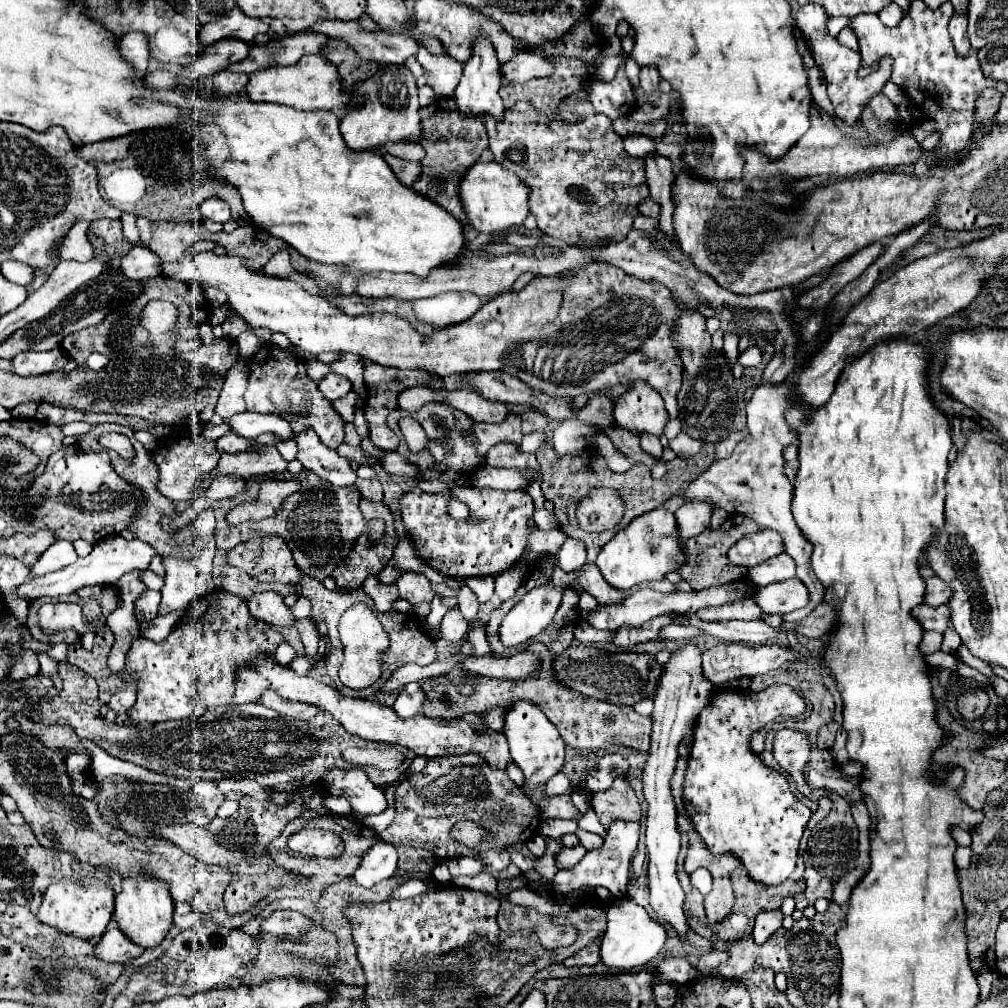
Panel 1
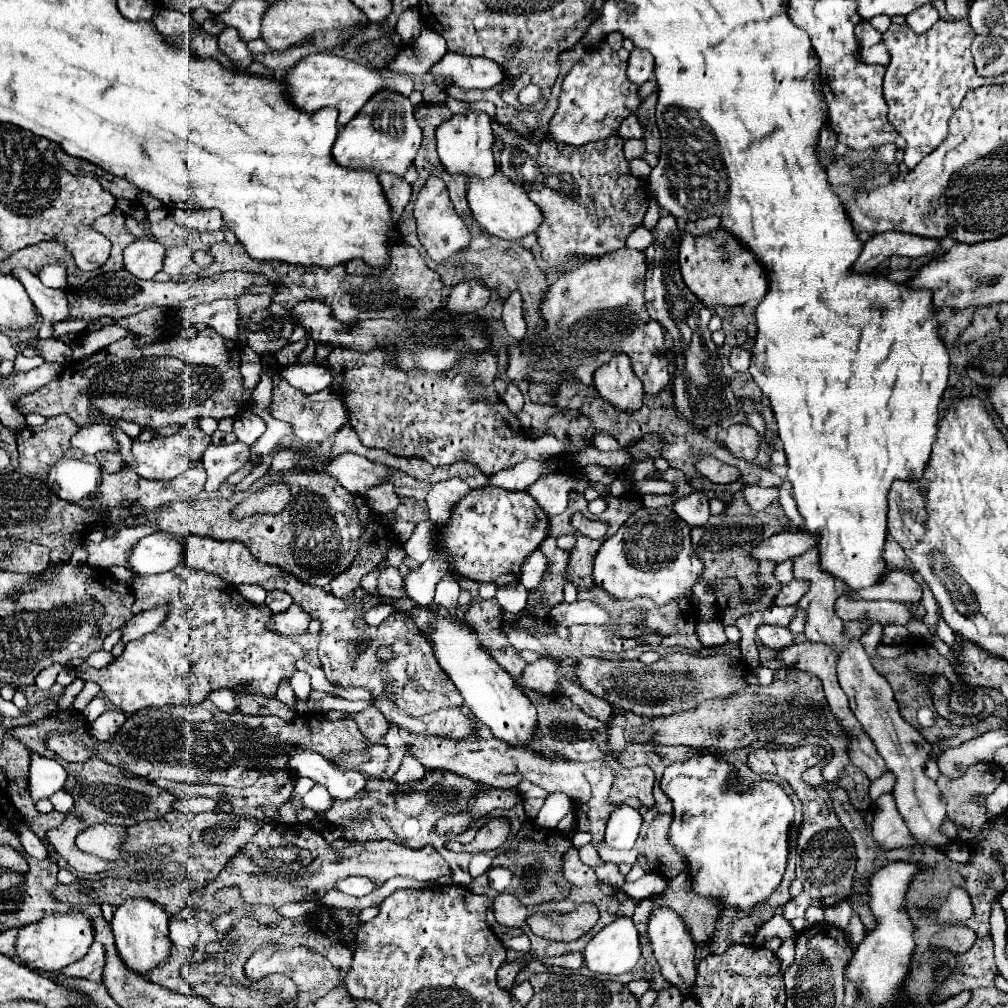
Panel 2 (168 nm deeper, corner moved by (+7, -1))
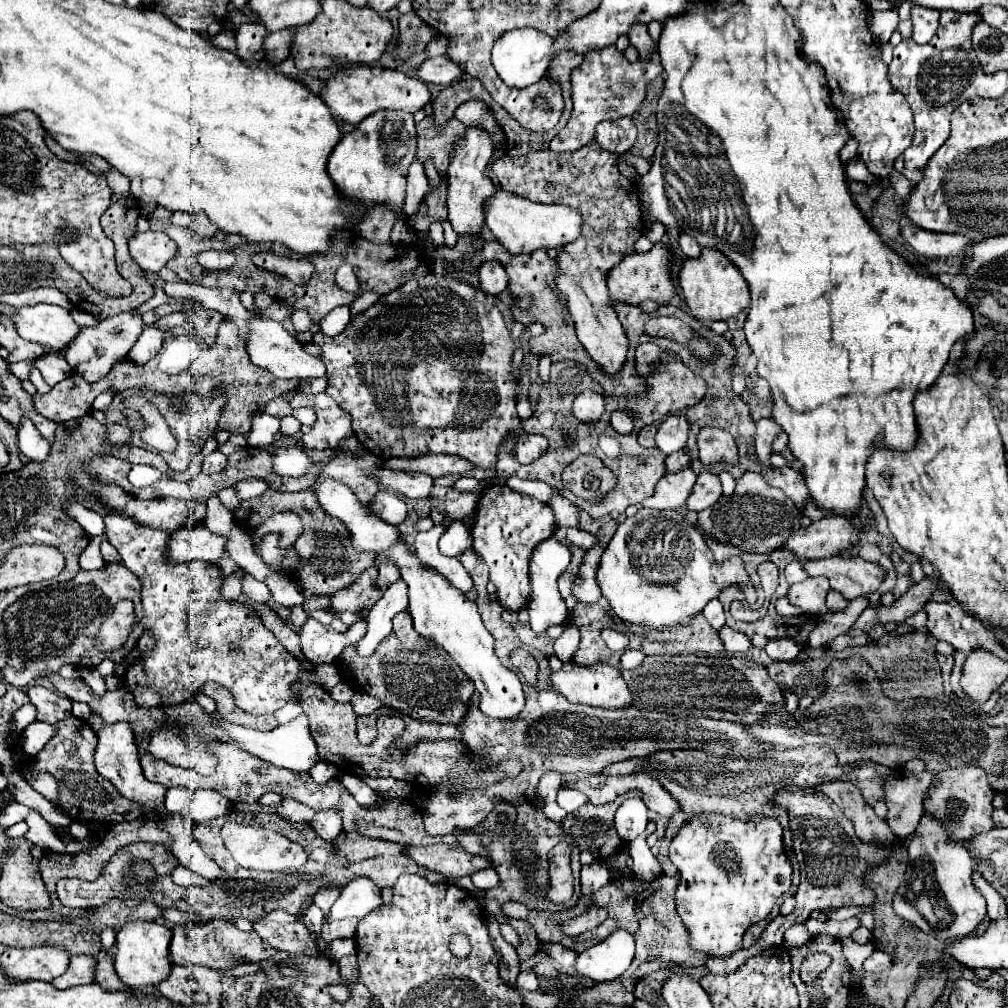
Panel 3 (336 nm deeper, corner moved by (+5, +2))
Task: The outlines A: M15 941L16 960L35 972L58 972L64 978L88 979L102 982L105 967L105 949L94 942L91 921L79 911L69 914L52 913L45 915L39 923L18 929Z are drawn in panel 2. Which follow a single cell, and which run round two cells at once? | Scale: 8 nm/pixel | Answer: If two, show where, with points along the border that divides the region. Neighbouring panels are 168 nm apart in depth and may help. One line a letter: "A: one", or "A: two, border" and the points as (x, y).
A: two, border (93, 941), (81, 958), (63, 967), (59, 972)

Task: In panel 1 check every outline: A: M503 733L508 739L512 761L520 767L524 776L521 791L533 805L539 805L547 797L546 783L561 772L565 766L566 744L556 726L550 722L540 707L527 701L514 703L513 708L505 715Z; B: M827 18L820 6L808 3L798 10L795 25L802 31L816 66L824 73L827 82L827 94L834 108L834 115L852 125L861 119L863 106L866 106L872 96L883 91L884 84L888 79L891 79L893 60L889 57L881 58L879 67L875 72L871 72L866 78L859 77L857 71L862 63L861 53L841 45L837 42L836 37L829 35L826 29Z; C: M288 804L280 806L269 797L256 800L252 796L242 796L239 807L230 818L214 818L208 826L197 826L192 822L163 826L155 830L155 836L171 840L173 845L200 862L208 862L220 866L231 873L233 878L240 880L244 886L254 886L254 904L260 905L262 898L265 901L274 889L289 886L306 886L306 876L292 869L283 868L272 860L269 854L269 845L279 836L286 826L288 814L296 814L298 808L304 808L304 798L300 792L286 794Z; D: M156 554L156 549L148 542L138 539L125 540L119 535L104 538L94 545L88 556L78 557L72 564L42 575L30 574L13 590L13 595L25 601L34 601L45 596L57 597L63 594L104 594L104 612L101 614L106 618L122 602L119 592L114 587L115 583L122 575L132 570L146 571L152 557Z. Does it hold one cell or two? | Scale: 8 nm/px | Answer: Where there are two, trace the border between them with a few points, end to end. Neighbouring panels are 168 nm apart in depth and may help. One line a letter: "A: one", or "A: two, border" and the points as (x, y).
A: one
B: one
C: one
D: two, border (113, 586), (111, 584), (85, 585), (77, 593)

